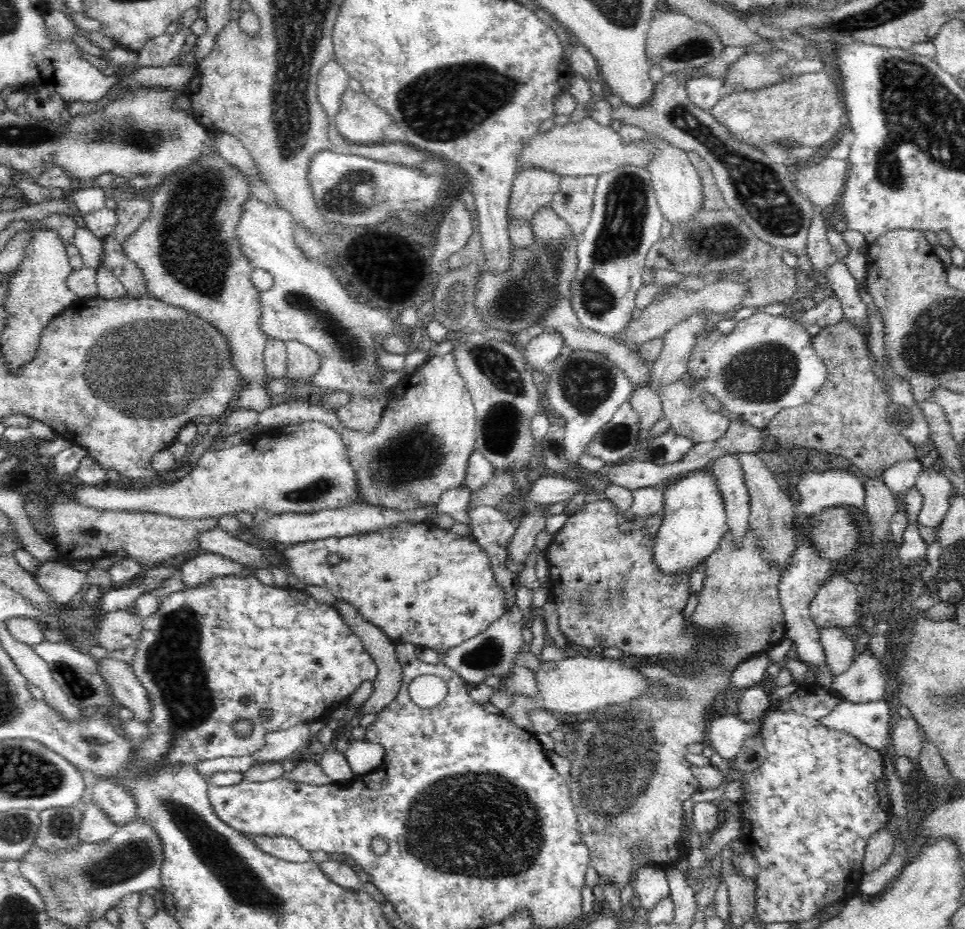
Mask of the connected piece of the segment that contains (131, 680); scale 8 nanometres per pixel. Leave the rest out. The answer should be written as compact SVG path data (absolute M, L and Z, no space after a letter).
M111 658L98 660L98 671L104 675L104 681L109 685L111 694L123 707L130 708L134 718L148 725L152 722L150 698L146 688L136 678L130 663Z

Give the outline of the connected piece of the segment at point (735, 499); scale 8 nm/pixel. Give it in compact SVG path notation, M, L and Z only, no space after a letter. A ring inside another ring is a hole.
M726 454L710 464L717 489L720 490L726 511L726 524L735 544L742 546L748 532L751 513L750 492L744 471L736 454Z

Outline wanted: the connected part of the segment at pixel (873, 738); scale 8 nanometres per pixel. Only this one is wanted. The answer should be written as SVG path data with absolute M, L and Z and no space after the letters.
M840 694L838 698L841 698L838 706L821 720L824 727L846 732L879 752L891 746L890 724L894 720L894 714L886 700L855 704Z

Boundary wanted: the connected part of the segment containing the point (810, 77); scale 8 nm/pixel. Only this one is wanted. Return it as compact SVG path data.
M836 69L803 75L768 85L756 90L726 91L711 108L712 116L726 127L726 130L740 142L751 144L761 151L768 146L810 146L814 150L828 142L842 123L848 121L845 104L838 94L832 77Z

